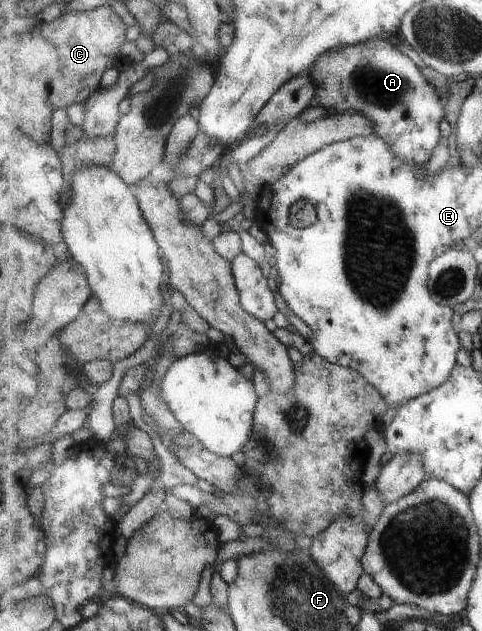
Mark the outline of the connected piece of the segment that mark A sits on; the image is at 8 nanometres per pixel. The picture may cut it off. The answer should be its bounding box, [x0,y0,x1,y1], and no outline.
[311,39,447,170]

